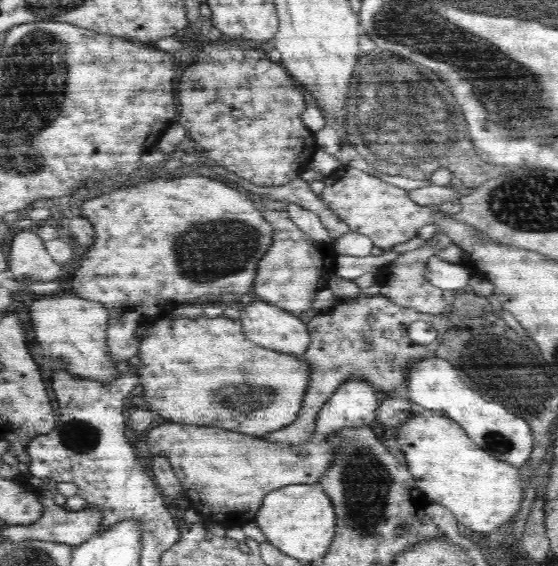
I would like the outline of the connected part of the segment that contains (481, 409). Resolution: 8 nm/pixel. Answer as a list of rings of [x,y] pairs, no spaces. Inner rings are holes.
[[[440,357],[415,361],[407,371],[409,399],[429,411],[440,411],[461,425],[477,447],[488,450],[494,458],[521,468],[527,464],[533,451],[533,432],[525,419],[513,414],[501,403],[490,402],[470,387],[467,387],[457,369]]]

